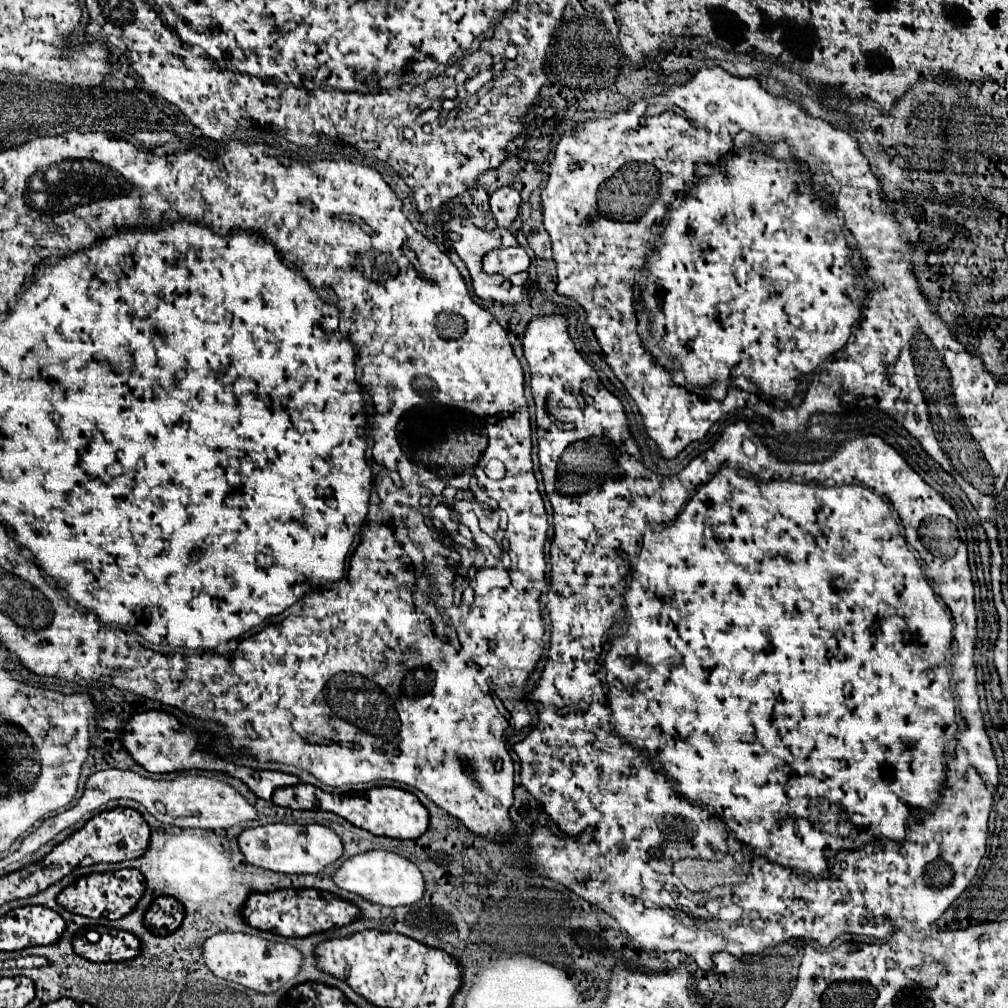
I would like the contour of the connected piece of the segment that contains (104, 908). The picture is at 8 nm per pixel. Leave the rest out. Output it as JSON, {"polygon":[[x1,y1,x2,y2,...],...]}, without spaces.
{"polygon":[[116,870,116,872,102,872,102,874,88,874,78,878,74,884,64,888,56,902,66,908,72,914,88,916,88,918,108,918,118,920,120,916,126,916,144,894,144,876,140,876,138,870]]}

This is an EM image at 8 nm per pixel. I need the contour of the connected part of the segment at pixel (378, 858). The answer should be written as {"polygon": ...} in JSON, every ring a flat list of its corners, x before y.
{"polygon":[[372,850,348,858,336,872,332,872,332,880,340,890,354,892,372,904,390,908,414,904,424,896,424,878,418,866,394,852,384,850]]}

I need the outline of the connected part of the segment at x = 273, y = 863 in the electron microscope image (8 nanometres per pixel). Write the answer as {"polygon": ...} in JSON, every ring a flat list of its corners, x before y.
{"polygon":[[266,824,246,828,238,836,238,848,246,862,282,874,318,874,332,866,342,856,340,838,326,826,296,826,296,824]]}

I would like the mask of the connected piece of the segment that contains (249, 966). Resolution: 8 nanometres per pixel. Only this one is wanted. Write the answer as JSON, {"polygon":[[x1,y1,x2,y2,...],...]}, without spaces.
{"polygon":[[220,932,212,938,208,938,202,944,202,956,214,976,240,984,244,988,262,992,262,994,276,992,284,982,292,980,298,974,300,962,302,962,300,952,290,944,270,942,270,940,258,938,258,936,234,934,234,932]]}

